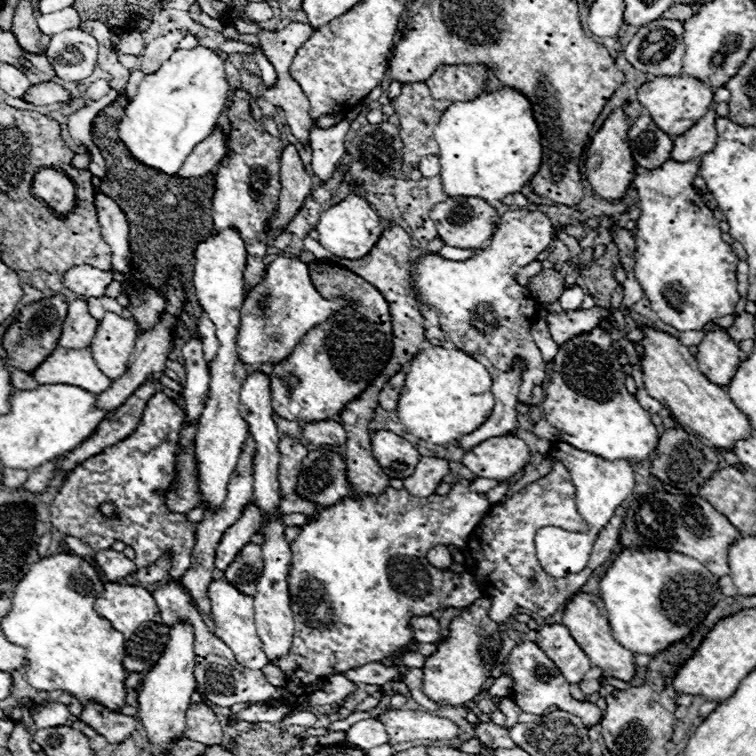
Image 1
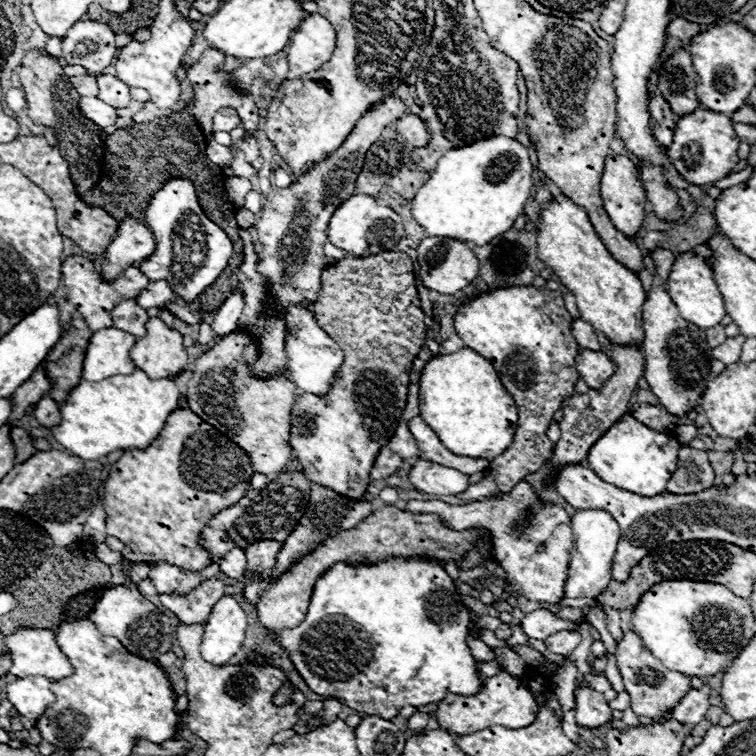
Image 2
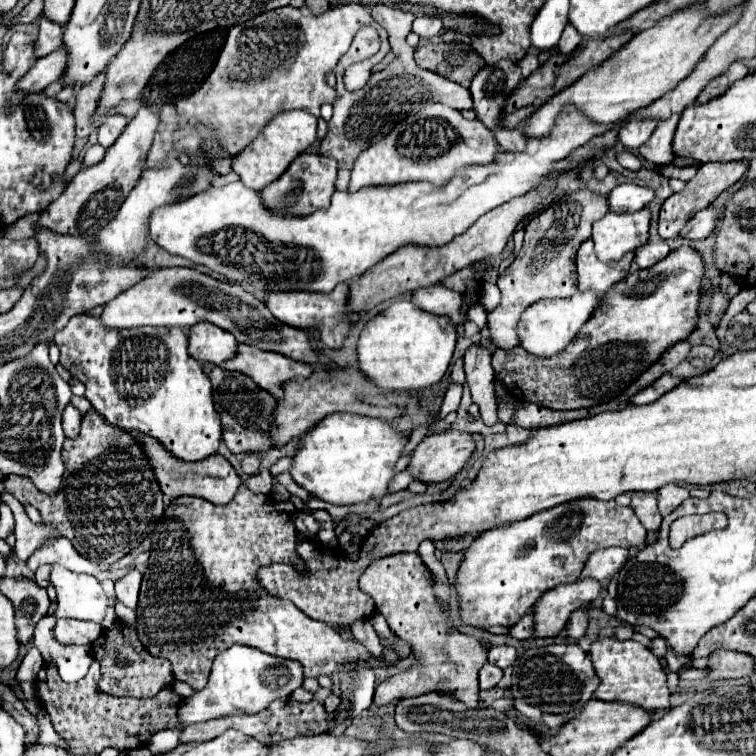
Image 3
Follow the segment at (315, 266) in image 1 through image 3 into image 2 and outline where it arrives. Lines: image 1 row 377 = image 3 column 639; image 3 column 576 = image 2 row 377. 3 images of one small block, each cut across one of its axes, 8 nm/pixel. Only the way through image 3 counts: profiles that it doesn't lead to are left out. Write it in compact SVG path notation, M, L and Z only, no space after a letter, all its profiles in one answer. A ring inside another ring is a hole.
M380 252L380 256L344 258L336 264L330 264L322 272L320 282L322 286L314 302L314 316L346 354L340 370L336 372L336 380L330 384L326 394L314 396L304 392L296 396L290 412L290 446L294 456L300 460L304 474L312 482L360 500L364 498L364 490L368 486L368 470L372 468L378 450L386 446L388 438L392 438L392 432L402 422L400 416L406 406L410 368L416 352L420 352L426 342L424 312L416 290L414 266L410 256L404 252Z

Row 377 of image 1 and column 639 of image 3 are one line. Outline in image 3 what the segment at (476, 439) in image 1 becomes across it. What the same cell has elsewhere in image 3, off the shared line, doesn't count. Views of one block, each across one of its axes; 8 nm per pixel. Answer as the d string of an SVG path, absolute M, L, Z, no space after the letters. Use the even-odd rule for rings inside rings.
M636 494L632 498L630 506L634 508L634 512L640 518L642 526L646 528L646 532L658 532L660 530L662 516L656 508L656 494Z

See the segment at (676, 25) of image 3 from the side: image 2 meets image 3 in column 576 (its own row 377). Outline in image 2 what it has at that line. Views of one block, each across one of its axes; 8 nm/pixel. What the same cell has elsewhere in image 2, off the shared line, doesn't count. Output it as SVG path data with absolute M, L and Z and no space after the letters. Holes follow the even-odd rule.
M104 328L92 334L82 368L82 380L98 382L116 374L132 374L136 370L128 352L136 338L124 330Z

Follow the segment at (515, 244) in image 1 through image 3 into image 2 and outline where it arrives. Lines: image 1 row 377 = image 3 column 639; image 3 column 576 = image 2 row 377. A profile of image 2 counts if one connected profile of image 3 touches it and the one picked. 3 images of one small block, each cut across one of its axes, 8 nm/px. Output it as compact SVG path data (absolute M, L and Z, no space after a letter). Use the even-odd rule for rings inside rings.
M536 286L496 288L466 300L454 314L456 334L468 348L490 360L518 406L514 444L488 466L502 494L536 472L552 454L554 442L548 440L546 430L554 412L562 410L562 400L574 394L574 384L580 378L574 368L580 346L572 336L570 322L572 316L564 306L562 292Z

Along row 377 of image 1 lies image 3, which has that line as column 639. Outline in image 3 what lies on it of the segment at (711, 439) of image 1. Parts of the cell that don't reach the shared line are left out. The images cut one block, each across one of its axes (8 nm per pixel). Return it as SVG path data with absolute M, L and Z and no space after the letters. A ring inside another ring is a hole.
M598 638L590 644L590 658L594 662L596 674L600 676L600 686L594 696L606 702L628 702L638 704L644 710L668 710L670 708L670 690L666 686L666 672L660 666L660 660L652 654L650 648L638 644L636 640L618 640Z

